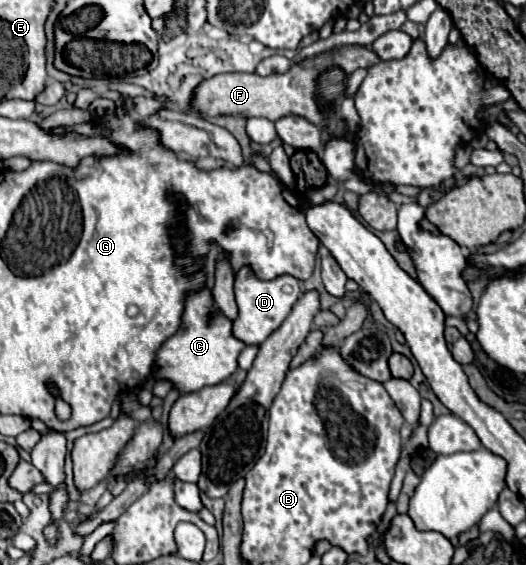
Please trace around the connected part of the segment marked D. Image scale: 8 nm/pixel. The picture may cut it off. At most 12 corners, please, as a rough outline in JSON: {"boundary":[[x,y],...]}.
{"boundary":[[288,274],[234,280],[232,332],[260,346],[290,314],[302,290]]}

